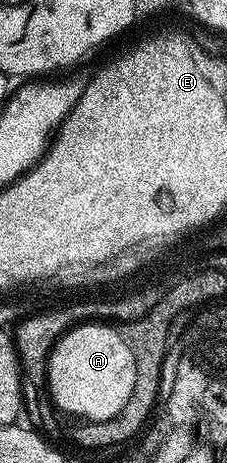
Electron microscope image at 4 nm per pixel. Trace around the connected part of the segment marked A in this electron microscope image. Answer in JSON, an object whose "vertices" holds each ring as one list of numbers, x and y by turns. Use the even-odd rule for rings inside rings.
{"vertices":[[102,321,72,328,50,354,49,398,59,412,79,415,77,418,82,421,116,417,128,405,135,381,136,361,132,361,132,349,128,349,125,339,113,326]]}

